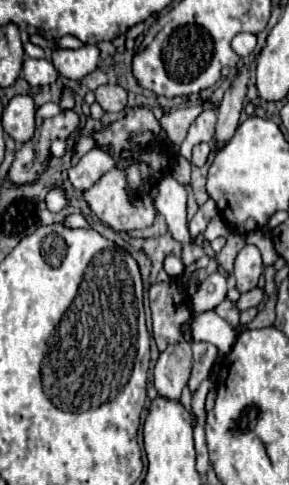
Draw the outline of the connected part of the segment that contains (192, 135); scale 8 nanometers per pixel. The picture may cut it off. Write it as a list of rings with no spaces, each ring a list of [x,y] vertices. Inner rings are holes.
[[[204,110],[194,124],[188,130],[186,140],[180,144],[180,156],[184,156],[186,160],[192,158],[192,148],[200,142],[210,142],[214,140],[214,132],[216,132],[216,112],[214,110]]]

